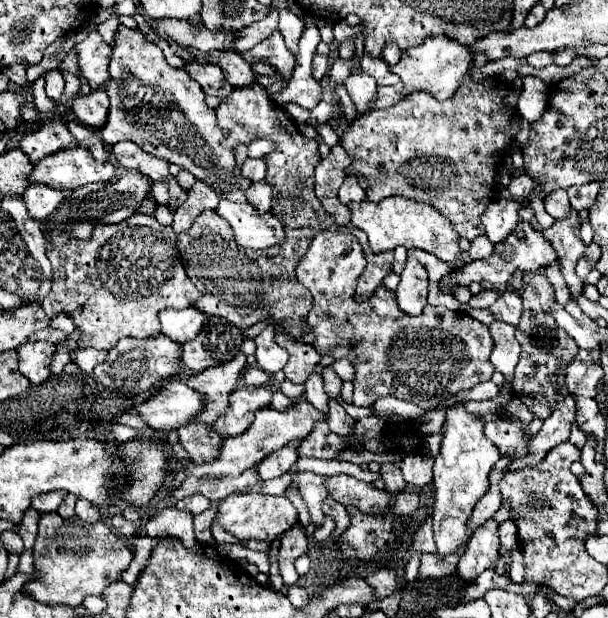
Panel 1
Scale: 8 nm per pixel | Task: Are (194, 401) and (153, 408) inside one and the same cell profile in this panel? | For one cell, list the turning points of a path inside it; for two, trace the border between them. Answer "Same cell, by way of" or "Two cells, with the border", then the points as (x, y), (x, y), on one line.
Same cell, by way of (174, 403)

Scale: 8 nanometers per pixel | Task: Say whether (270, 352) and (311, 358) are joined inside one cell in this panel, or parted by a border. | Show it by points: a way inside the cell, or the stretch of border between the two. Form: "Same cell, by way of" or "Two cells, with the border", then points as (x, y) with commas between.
Two cells, with the border (278, 331), (274, 337), (275, 342), (288, 353), (288, 362), (282, 370)

